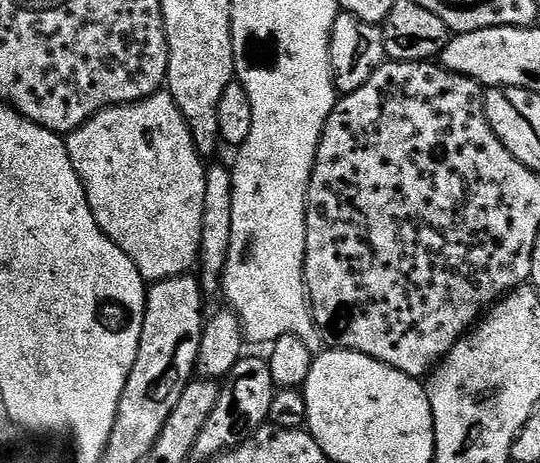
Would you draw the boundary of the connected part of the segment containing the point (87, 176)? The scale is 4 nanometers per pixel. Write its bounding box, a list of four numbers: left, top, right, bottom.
[65,89,207,284]

